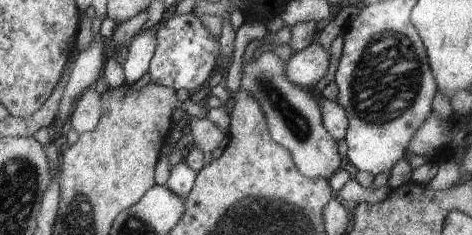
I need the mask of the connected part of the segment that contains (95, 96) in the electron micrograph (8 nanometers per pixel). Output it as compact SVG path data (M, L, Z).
M86 88L81 92L76 100L72 113L70 114L70 124L78 134L93 130L97 126L100 117L100 94L94 88Z

